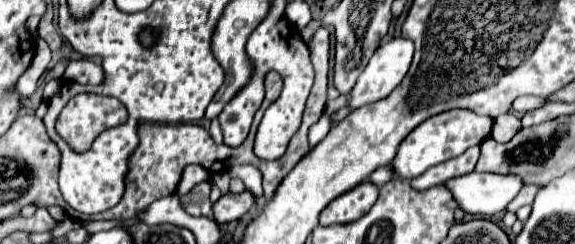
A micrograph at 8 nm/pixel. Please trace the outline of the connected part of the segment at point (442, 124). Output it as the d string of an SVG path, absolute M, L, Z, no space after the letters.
M448 110L438 116L432 116L432 118L424 120L420 124L420 128L414 128L408 134L408 138L402 140L398 154L392 160L394 172L400 178L412 180L412 178L424 174L428 168L432 168L440 162L446 162L448 158L456 158L462 152L466 152L470 146L476 146L482 140L486 140L490 136L492 124L494 124L494 120L490 116L480 116L470 110Z

